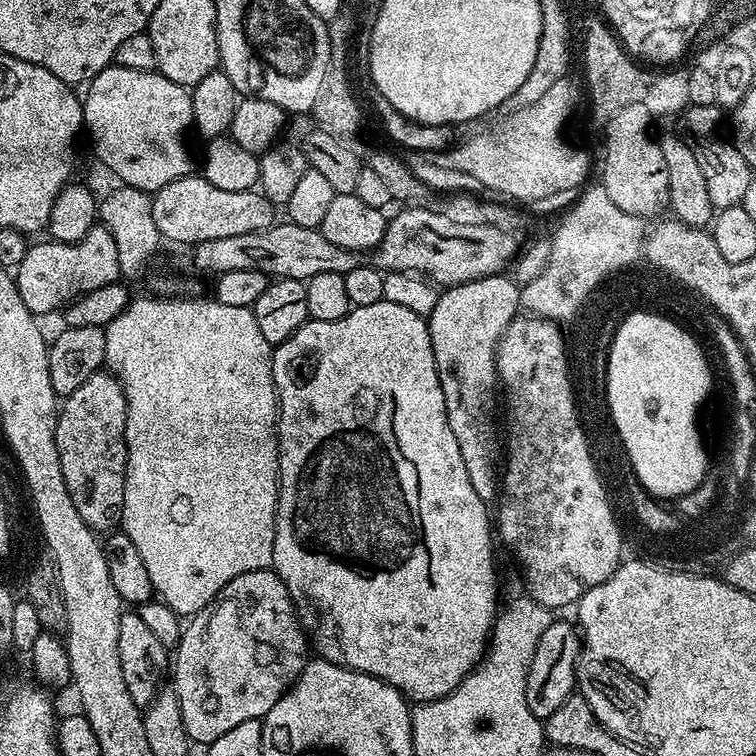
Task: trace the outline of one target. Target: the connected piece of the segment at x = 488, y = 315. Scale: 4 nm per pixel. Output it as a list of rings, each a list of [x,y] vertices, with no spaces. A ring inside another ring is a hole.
[[[497,274],[487,276],[486,278],[478,278],[474,282],[466,282],[465,284],[453,284],[445,287],[439,293],[437,301],[434,302],[434,308],[426,317],[428,321],[428,329],[430,330],[430,342],[434,350],[434,362],[438,370],[438,382],[442,386],[442,398],[446,402],[446,418],[450,422],[450,430],[454,430],[454,438],[458,438],[458,446],[462,450],[462,462],[466,462],[466,474],[470,478],[470,486],[474,486],[478,498],[482,498],[486,502],[495,501],[498,495],[498,456],[496,460],[496,432],[492,429],[492,411],[498,408],[498,381],[496,378],[496,343],[500,341],[500,336],[506,330],[506,326],[521,311],[521,285],[517,283],[511,275]]]

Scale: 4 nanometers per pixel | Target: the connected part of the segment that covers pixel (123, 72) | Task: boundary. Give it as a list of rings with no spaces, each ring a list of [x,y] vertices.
[[[109,66],[88,81],[86,91],[82,96],[86,136],[88,132],[97,158],[120,179],[121,185],[155,194],[162,186],[193,175],[192,152],[188,149],[188,128],[190,132],[193,127],[192,94],[185,85],[170,82],[170,78],[161,76],[159,71],[139,72]]]

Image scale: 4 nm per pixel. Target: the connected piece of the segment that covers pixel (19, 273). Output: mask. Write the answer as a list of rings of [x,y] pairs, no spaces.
[[[103,226],[89,230],[86,238],[76,244],[32,244],[14,272],[14,279],[26,306],[31,312],[43,314],[63,309],[77,296],[85,296],[90,290],[98,290],[121,279],[118,264],[118,248],[114,238]]]

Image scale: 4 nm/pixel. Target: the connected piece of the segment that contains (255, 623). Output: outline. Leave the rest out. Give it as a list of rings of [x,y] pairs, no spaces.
[[[263,568],[246,574],[238,574],[238,578],[226,582],[223,590],[202,611],[196,613],[183,625],[180,640],[174,649],[174,659],[170,664],[170,684],[176,689],[178,706],[182,706],[182,726],[186,726],[189,741],[193,745],[207,746],[218,738],[222,738],[222,734],[226,734],[226,730],[230,730],[233,726],[239,726],[241,722],[263,721],[264,716],[274,706],[274,702],[278,702],[278,698],[282,698],[285,692],[291,688],[292,683],[300,677],[309,656],[310,645],[304,635],[304,629],[300,627],[300,619],[296,616],[296,607],[292,605],[290,594],[276,571]]]

